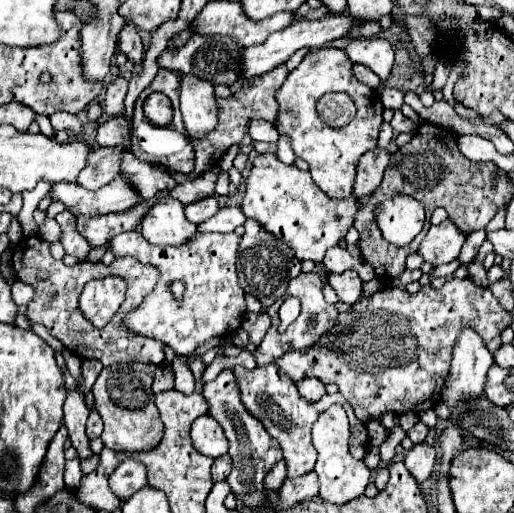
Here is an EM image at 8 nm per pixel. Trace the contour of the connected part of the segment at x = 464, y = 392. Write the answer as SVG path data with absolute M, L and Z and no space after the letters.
M466 327L452 351L450 375L442 389L442 401L448 407L454 407L460 399L482 395L486 373L492 363L494 359L486 349L486 343L482 343L474 329Z

